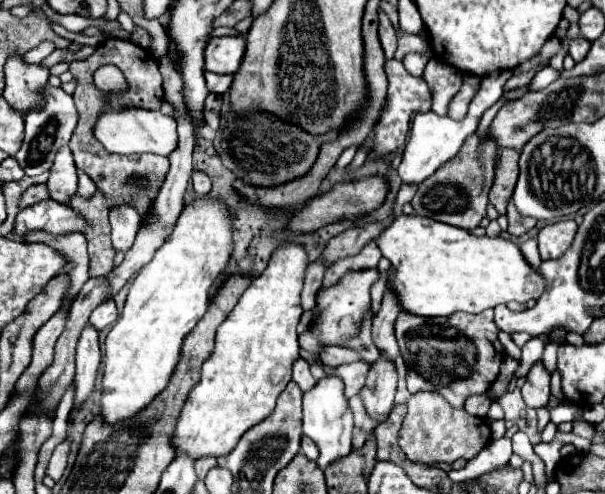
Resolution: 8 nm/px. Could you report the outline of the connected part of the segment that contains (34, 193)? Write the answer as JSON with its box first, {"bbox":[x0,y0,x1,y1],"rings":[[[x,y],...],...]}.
{"bbox":[20,184,48,208],"rings":[[[32,184],[24,196],[22,196],[22,202],[20,202],[20,208],[26,208],[26,206],[32,206],[36,202],[42,202],[42,200],[48,200],[48,188],[46,184]]]}

